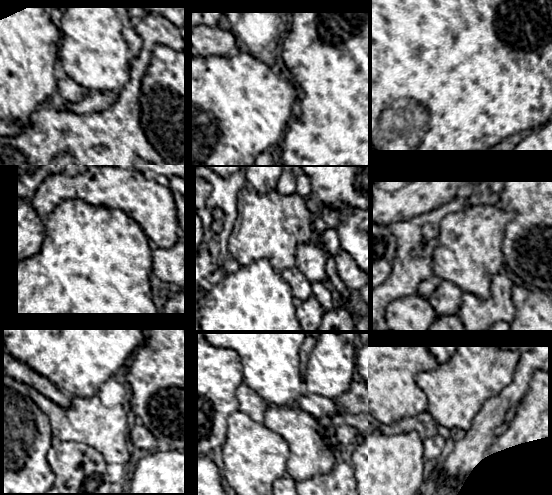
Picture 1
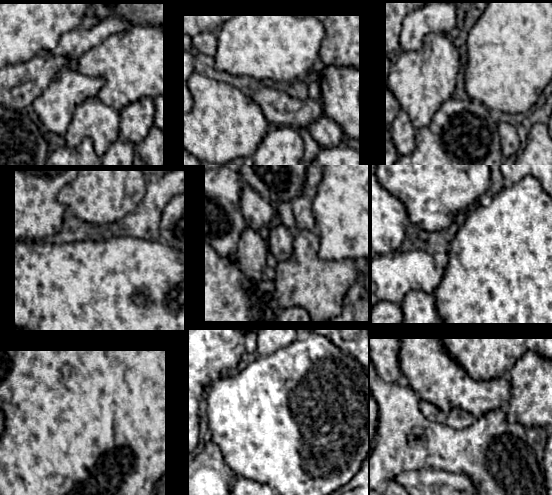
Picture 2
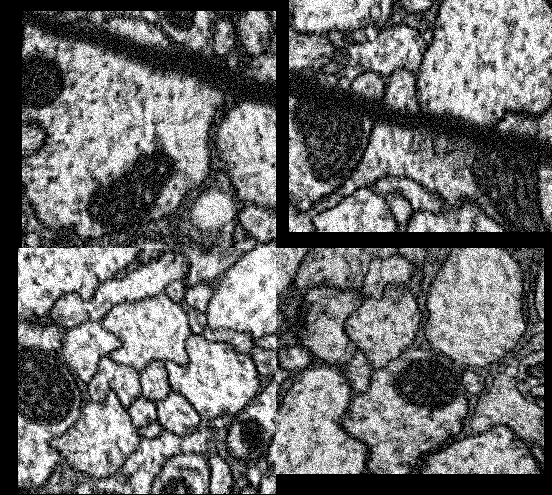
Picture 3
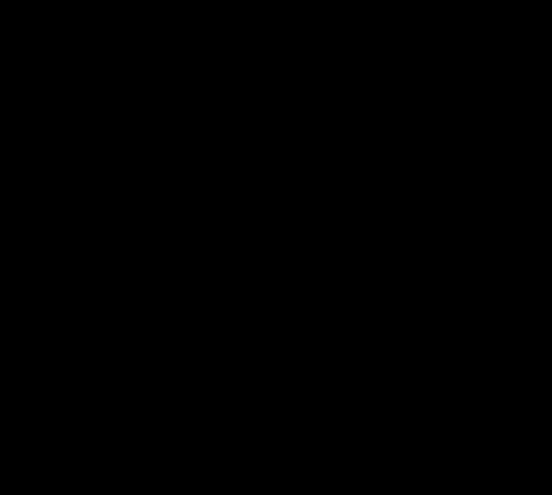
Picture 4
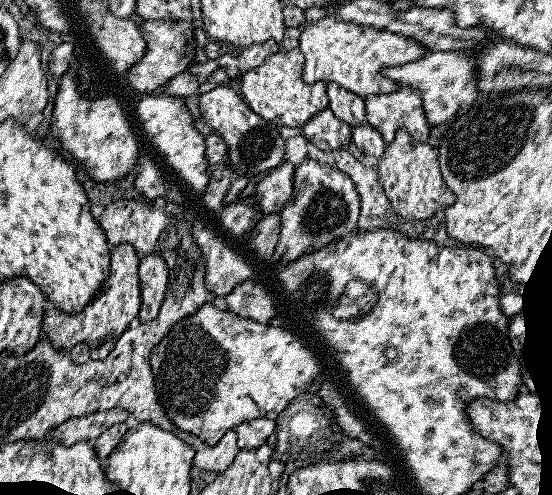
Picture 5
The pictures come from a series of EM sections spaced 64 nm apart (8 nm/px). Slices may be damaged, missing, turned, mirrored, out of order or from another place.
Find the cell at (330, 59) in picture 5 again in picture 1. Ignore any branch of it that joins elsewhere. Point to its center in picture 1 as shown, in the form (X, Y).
(455, 392)

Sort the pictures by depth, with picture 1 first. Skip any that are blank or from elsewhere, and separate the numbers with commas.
1, 3, 5, 2

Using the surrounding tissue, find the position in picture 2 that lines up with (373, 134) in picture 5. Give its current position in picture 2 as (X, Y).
(112, 145)

